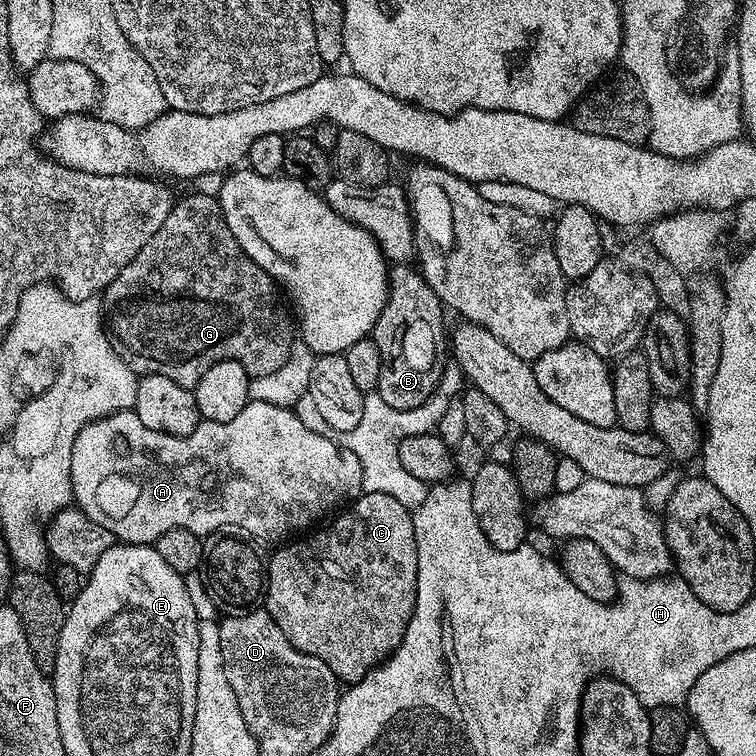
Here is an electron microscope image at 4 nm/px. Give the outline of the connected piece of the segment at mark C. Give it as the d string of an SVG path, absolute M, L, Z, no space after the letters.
M365 491L363 494L357 496L355 500L351 501L335 519L336 518L337 520L334 521L333 524L325 523L323 526L320 526L325 526L325 528L317 527L311 534L301 535L299 538L288 542L293 542L293 544L285 543L283 546L280 546L285 546L285 548L278 549L273 556L270 556L270 559L267 561L268 574L262 604L267 612L272 615L274 622L282 630L282 634L286 634L286 638L290 638L290 642L299 652L305 652L314 658L322 658L322 662L326 662L326 666L330 666L330 670L336 675L337 681L358 682L367 672L372 671L377 664L384 663L384 661L395 652L397 646L399 646L402 638L406 634L406 626L410 622L412 611L416 605L418 550L416 549L416 539L414 538L412 512L402 502L398 502L398 498L390 498L390 494Z

